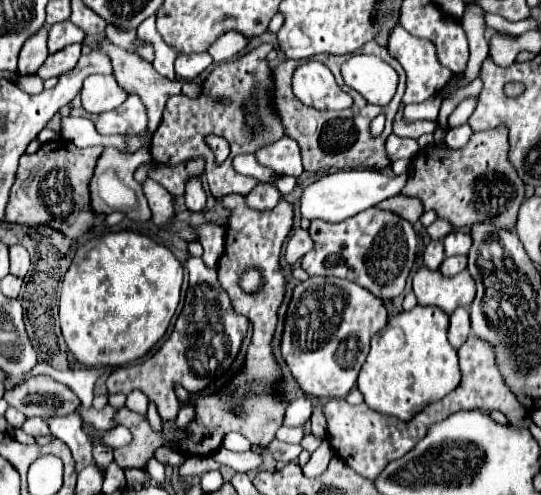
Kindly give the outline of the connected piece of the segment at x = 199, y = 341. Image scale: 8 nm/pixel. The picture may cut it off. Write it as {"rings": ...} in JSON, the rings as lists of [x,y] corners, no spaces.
{"rings":[[[188,258],[186,268],[190,272],[190,284],[184,304],[188,306],[178,316],[174,324],[174,332],[148,360],[112,372],[106,382],[108,394],[116,394],[116,392],[128,394],[134,388],[142,390],[152,402],[156,402],[164,422],[176,420],[178,414],[178,398],[174,394],[172,384],[180,382],[192,394],[202,392],[212,380],[210,372],[220,372],[220,368],[228,368],[232,360],[238,356],[240,344],[248,330],[248,320],[234,312],[228,294],[222,290],[216,278],[216,270],[206,268],[202,258]]]}

